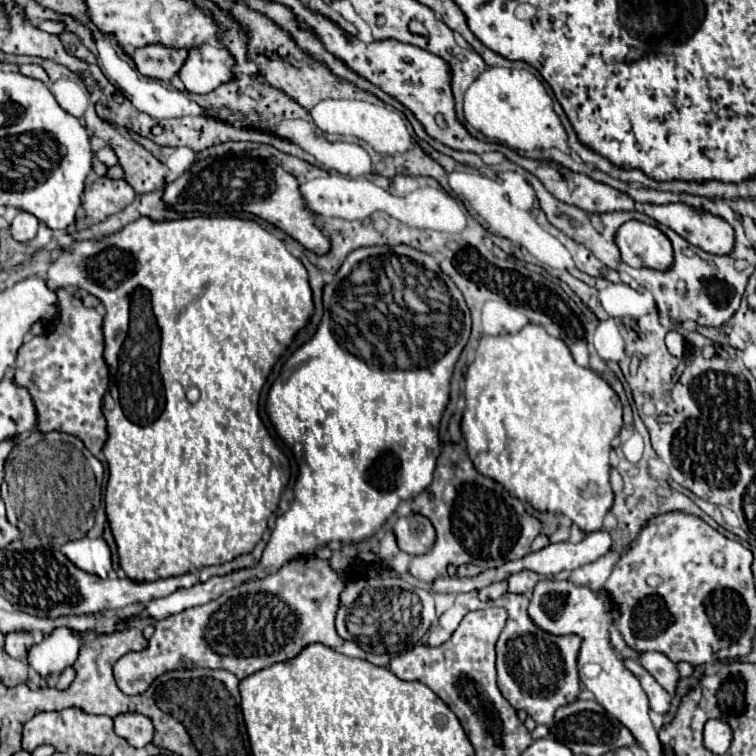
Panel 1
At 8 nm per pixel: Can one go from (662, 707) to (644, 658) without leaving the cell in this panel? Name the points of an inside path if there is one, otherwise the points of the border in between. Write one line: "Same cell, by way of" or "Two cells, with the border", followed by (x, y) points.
Two cells, with the border (638, 660), (638, 662), (655, 678), (655, 681), (657, 681), (659, 685), (662, 685), (670, 694), (672, 694)

